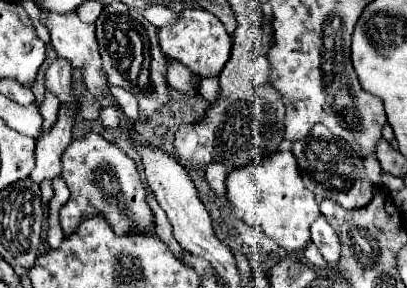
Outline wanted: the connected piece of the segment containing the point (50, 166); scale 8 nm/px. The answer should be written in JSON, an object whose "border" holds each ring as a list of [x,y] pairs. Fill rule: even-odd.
{"border":[[[61,107],[55,127],[49,133],[39,135],[35,151],[37,165],[29,175],[35,183],[61,175],[61,155],[63,149],[71,143],[73,123],[75,123],[75,111],[71,107]]]}

